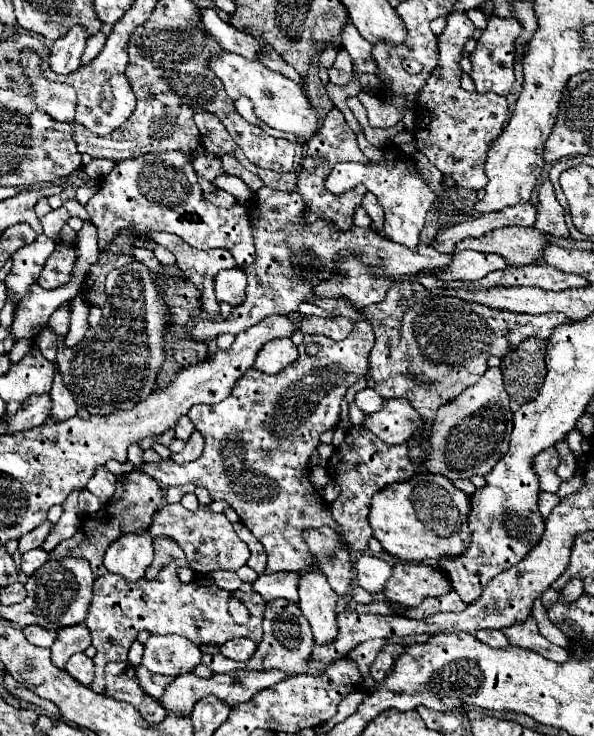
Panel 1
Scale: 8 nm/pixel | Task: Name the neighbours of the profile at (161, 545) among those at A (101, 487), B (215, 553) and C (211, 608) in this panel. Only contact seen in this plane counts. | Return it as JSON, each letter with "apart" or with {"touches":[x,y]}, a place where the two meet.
{"A":"apart","B":{"touches":[179,547]},"C":{"touches":[162,567]}}

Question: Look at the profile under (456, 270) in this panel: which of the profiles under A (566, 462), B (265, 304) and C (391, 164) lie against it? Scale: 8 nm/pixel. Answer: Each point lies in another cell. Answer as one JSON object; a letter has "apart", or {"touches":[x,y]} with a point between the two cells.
{"A":"apart","B":{"touches":[446,267]},"C":"apart"}

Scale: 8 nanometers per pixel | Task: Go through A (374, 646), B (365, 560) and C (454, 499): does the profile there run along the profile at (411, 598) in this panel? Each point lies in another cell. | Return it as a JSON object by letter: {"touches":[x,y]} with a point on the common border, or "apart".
{"A":"apart","B":{"touches":[387,578]},"C":{"touches":[411,561]}}

